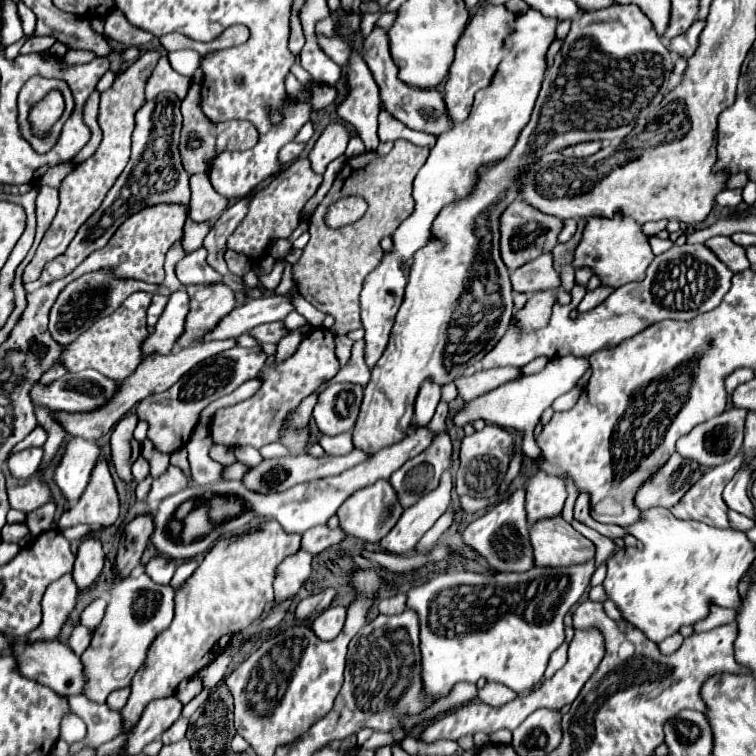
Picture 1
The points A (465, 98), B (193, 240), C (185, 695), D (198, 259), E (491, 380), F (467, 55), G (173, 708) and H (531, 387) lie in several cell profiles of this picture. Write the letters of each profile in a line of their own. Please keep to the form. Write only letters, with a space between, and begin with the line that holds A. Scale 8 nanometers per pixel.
A F
B
C
D
E
G
H

